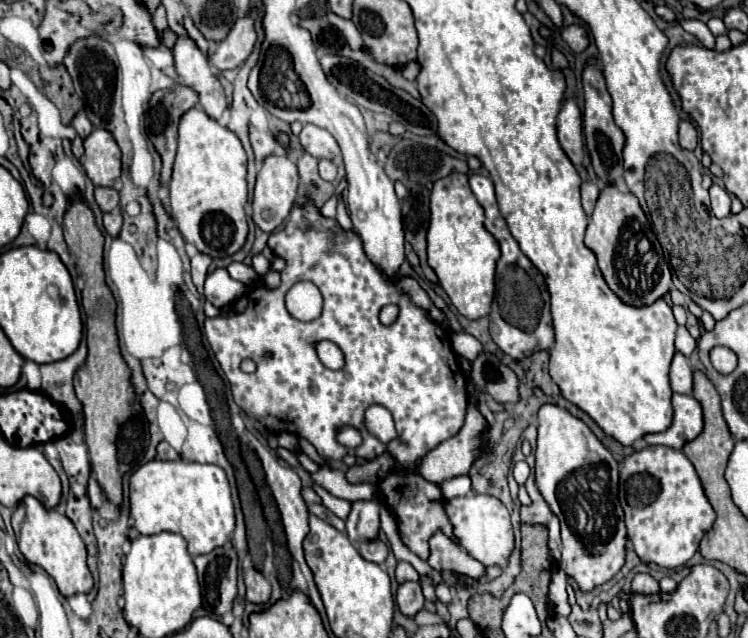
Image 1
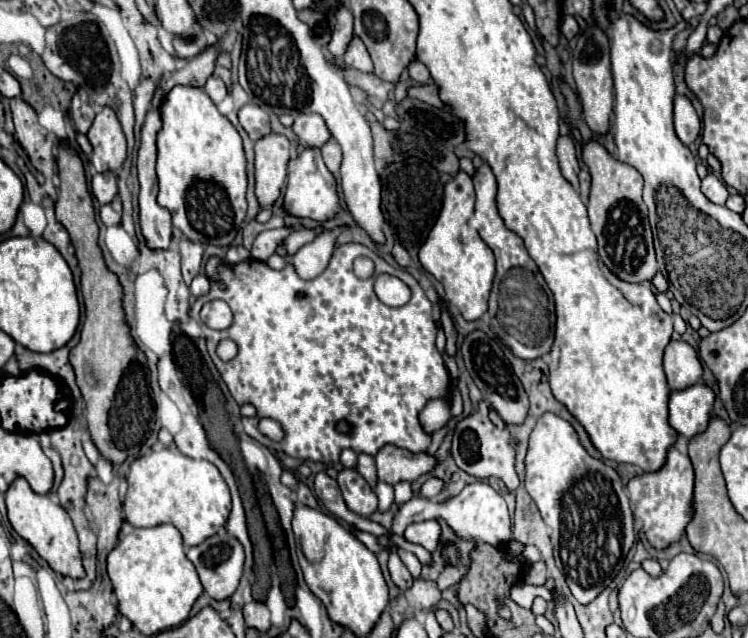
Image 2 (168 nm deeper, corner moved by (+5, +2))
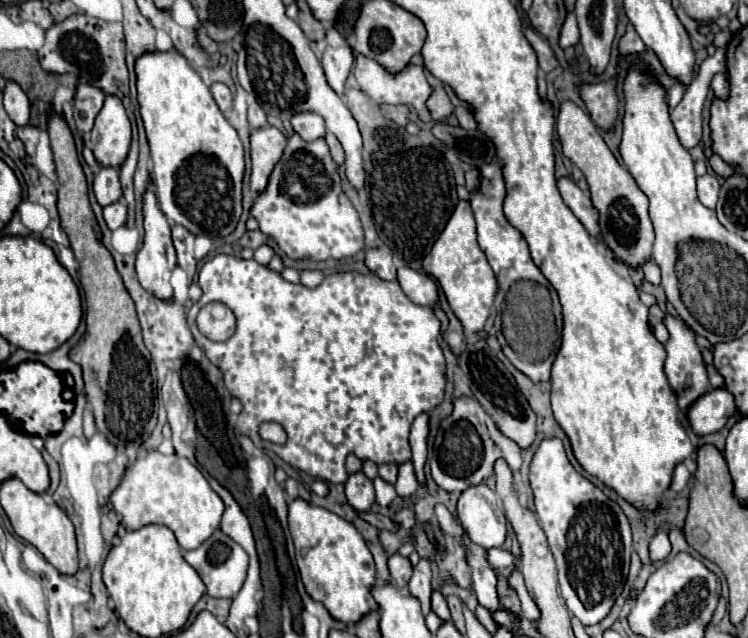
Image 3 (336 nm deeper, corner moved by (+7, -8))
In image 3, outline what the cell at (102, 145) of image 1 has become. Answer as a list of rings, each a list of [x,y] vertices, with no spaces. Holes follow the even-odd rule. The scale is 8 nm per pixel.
[[[105,97],[105,105],[91,129],[93,155],[101,167],[121,167],[131,145],[131,123],[119,99]]]

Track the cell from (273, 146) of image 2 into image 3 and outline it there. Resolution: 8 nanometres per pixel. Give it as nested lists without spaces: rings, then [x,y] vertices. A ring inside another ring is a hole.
[[[261,127],[251,131],[251,191],[255,195],[261,195],[267,189],[269,175],[273,167],[279,163],[283,149],[287,145],[285,135],[277,127]]]

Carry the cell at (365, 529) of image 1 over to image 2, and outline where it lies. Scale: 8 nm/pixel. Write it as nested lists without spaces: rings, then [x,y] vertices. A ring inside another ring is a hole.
[[[343,469],[337,475],[337,483],[351,511],[361,517],[369,517],[373,511],[377,511],[377,495],[357,469]]]

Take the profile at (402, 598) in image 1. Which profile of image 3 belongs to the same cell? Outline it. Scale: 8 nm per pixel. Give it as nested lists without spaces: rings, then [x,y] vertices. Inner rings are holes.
[[[391,555],[389,557],[389,573],[391,573],[391,579],[393,579],[393,583],[399,587],[399,589],[407,589],[407,585],[409,585],[409,579],[411,579],[411,571],[413,571],[413,567],[411,567],[411,563],[409,563],[409,559],[407,557],[401,557],[401,555]]]

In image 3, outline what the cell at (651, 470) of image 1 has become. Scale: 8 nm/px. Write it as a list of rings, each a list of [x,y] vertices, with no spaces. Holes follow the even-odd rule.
[[[679,463],[677,467],[675,467],[675,473],[673,473],[673,481],[671,481],[671,491],[675,491],[675,493],[681,493],[685,487],[687,487],[687,483],[691,479],[691,473],[689,469],[685,467],[683,463]]]

